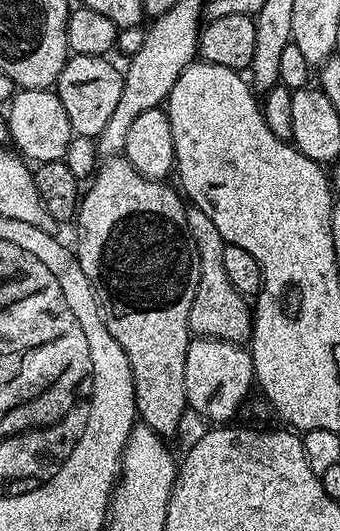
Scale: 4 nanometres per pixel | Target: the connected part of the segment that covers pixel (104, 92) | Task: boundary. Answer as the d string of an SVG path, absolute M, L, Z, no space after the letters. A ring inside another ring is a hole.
M72 54L61 69L53 90L65 105L66 116L75 135L99 136L113 109L117 109L117 101L123 92L124 72L120 68L118 71L111 61L102 55Z

